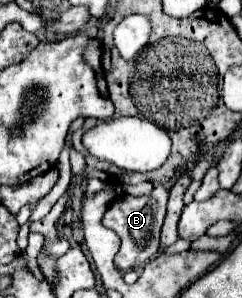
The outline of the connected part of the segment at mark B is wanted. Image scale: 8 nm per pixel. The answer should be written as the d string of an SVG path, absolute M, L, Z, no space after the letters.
M156 184L154 192L150 196L136 198L136 196L124 194L108 206L102 224L112 228L122 240L122 246L116 254L116 266L120 270L126 272L126 270L138 268L160 252L160 228L162 228L162 222L166 216L166 202L168 202L168 186Z

